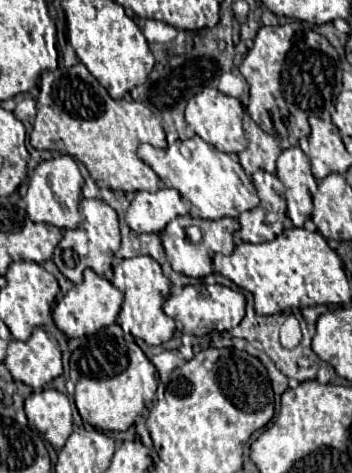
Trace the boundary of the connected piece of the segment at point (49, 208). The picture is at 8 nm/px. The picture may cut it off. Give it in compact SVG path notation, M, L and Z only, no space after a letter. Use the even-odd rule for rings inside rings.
M60 155L48 161L42 161L28 183L28 193L26 193L26 211L28 217L34 223L50 223L56 225L60 229L76 229L82 223L78 205L82 201L82 187L84 179L80 175L80 169L76 165L76 161L70 155Z

